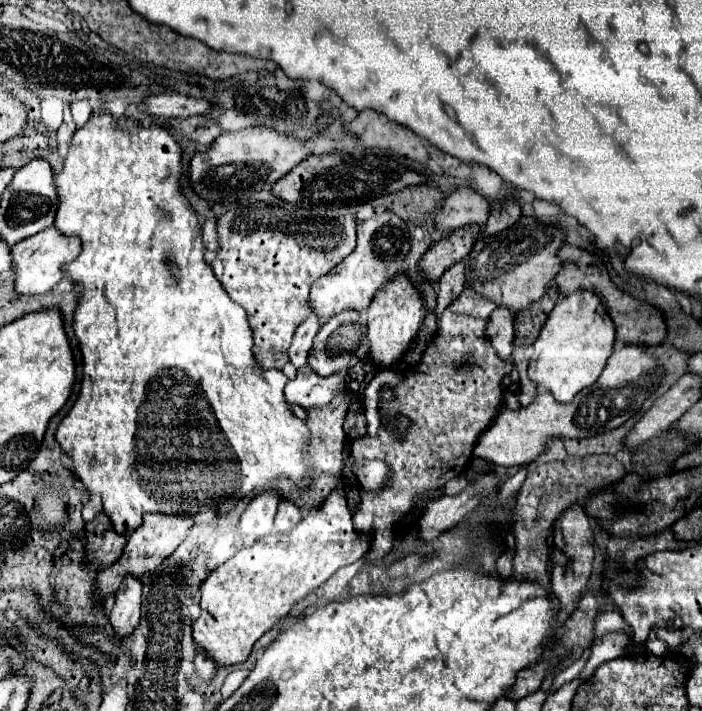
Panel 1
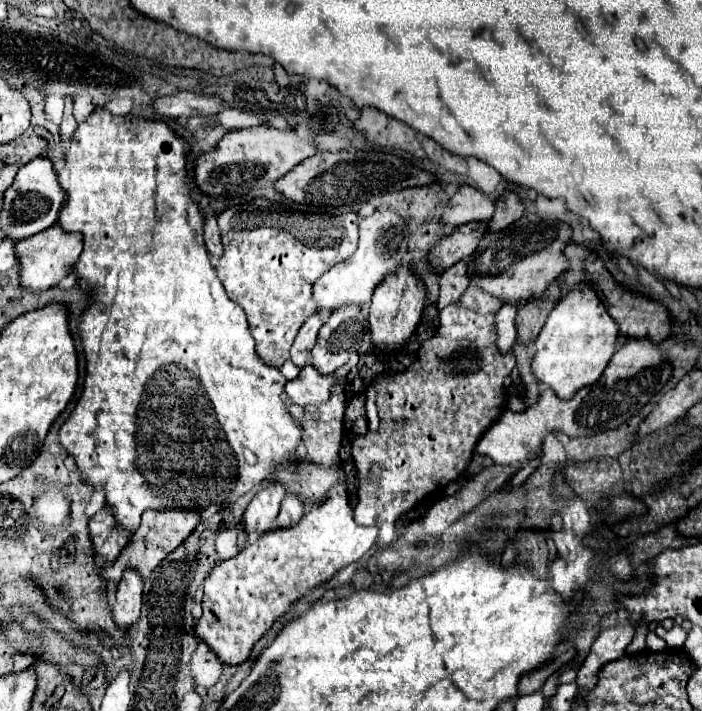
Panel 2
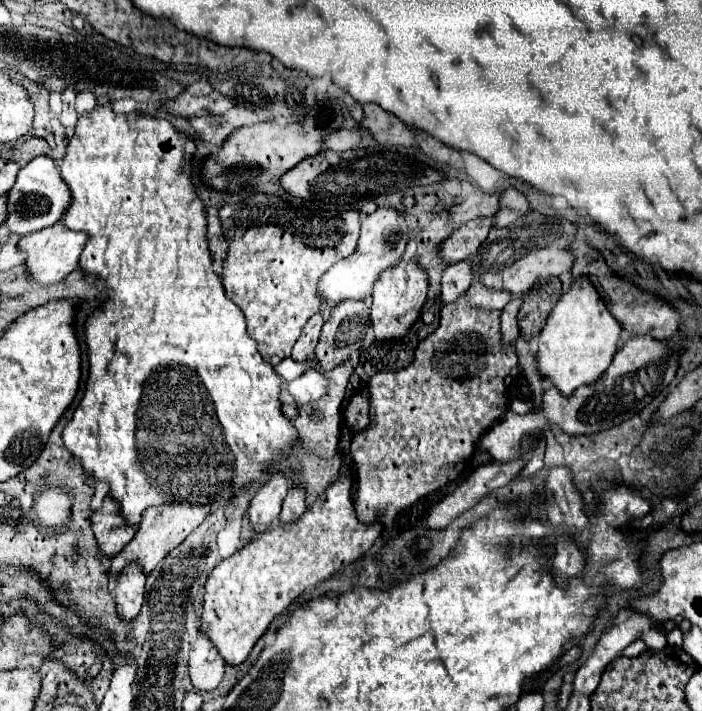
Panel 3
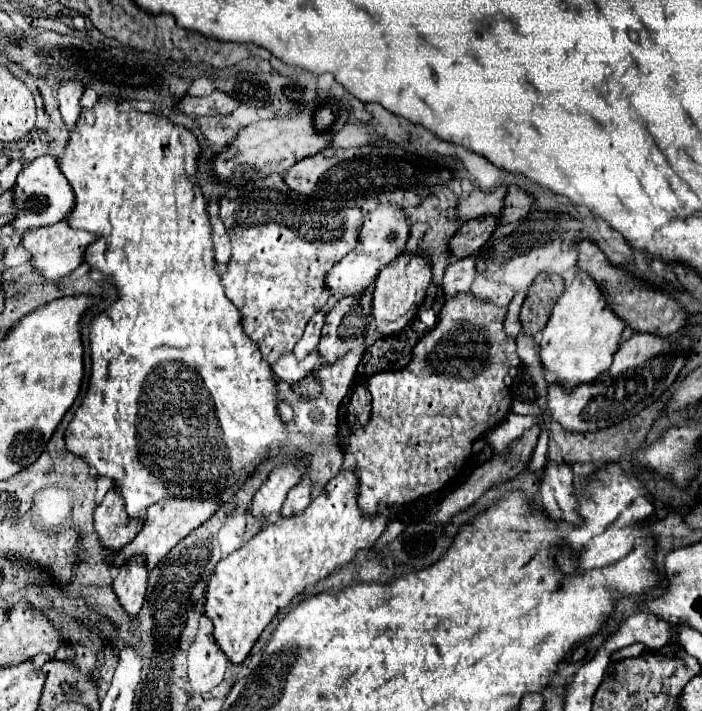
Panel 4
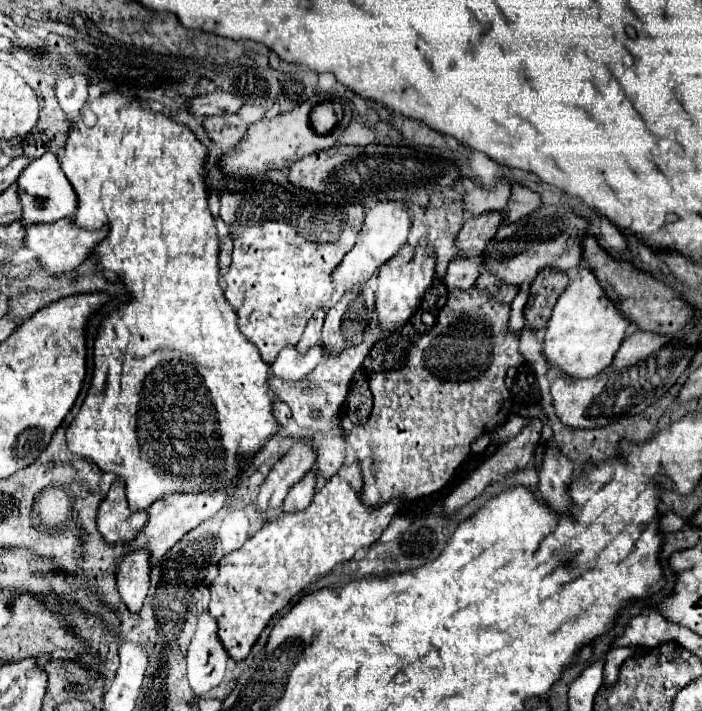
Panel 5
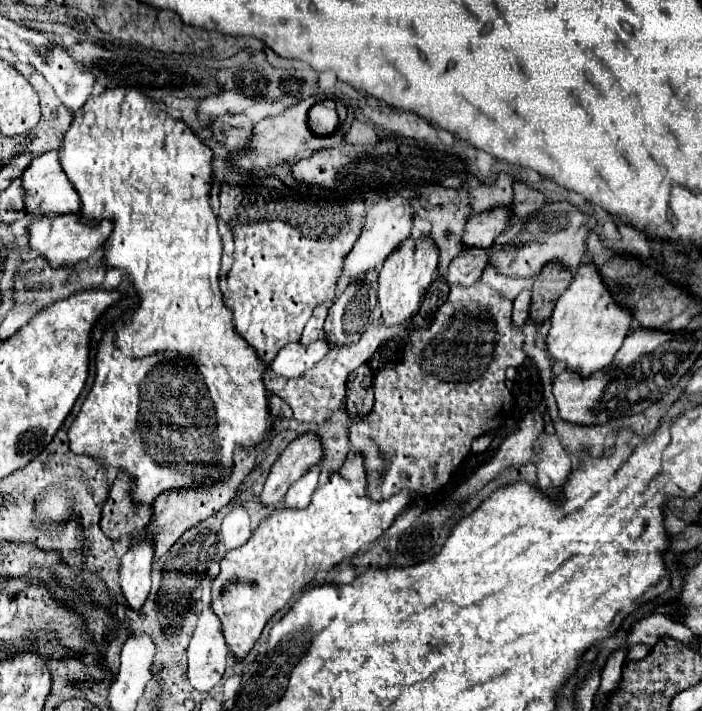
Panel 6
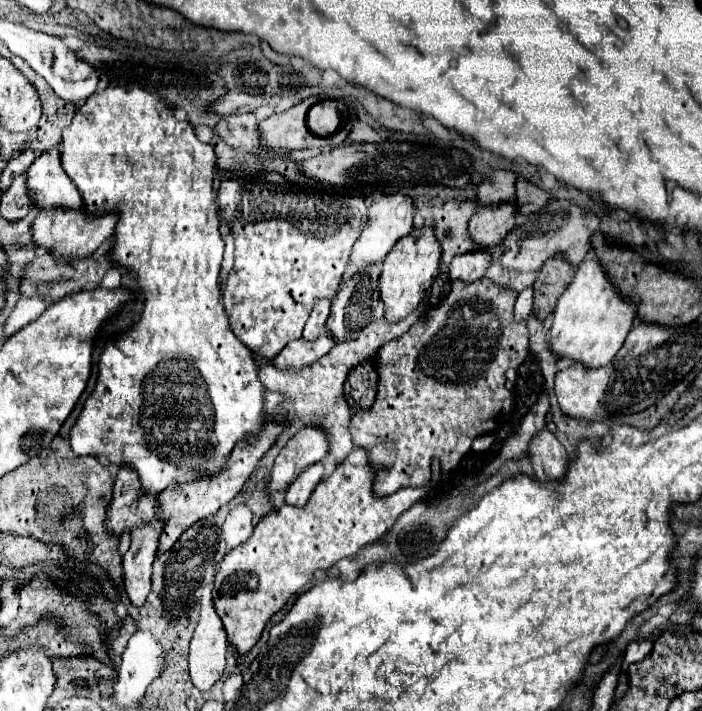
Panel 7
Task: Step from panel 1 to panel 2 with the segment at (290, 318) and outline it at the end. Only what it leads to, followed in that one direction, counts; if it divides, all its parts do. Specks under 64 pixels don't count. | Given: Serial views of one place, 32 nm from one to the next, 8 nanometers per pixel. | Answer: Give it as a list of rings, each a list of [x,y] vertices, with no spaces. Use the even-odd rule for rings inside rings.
[[[254,198],[242,206],[226,208],[218,216],[218,226],[222,232],[224,254],[218,262],[218,278],[226,288],[230,300],[234,300],[248,314],[248,328],[256,340],[258,356],[270,366],[282,366],[290,358],[290,346],[306,322],[318,308],[312,286],[314,282],[330,270],[340,260],[346,260],[358,242],[358,214],[340,212],[328,206],[302,206],[292,200],[272,202],[266,198]]]

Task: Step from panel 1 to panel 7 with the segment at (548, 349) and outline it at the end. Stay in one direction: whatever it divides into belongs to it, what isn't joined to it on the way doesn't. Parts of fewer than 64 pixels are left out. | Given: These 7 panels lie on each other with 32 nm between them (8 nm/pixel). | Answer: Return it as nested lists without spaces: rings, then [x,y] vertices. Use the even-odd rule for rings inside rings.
[[[598,258],[582,260],[576,276],[560,296],[554,310],[554,324],[550,328],[550,342],[554,354],[572,358],[572,362],[588,366],[604,366],[622,348],[638,314],[638,302],[622,298],[610,284],[610,276]]]

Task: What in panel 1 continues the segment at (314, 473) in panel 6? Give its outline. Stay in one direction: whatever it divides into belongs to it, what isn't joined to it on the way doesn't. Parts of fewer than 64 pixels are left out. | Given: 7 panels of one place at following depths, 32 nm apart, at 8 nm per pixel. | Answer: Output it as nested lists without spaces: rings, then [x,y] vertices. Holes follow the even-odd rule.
[[[282,500],[280,502],[280,508],[278,508],[278,514],[276,514],[276,530],[284,532],[284,530],[290,530],[294,524],[298,524],[302,520],[302,510],[290,502],[290,500]]]

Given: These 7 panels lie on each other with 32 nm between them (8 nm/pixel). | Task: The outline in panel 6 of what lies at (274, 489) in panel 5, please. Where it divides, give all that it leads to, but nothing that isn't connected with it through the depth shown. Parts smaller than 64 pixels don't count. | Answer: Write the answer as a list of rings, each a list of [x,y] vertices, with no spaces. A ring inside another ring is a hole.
[[[314,432],[298,434],[276,458],[264,482],[260,502],[268,508],[276,508],[278,502],[284,500],[284,494],[290,488],[290,484],[298,480],[308,470],[308,466],[318,464],[322,456],[324,448],[322,448],[322,438],[318,434]]]

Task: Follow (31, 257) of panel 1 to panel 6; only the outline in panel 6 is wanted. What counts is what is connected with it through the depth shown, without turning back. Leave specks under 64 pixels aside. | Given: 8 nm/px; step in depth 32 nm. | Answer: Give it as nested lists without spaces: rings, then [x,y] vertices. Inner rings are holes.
[[[60,214],[54,218],[38,216],[30,224],[30,248],[40,256],[48,258],[52,266],[72,266],[80,260],[86,260],[92,252],[96,252],[112,232],[112,220],[100,220],[96,224],[84,224],[80,214]]]

